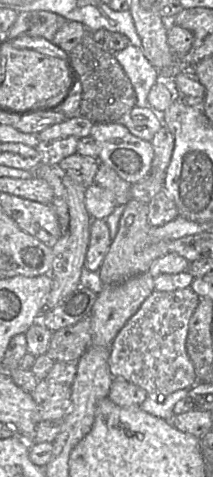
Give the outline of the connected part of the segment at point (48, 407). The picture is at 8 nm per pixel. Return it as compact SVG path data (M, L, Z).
M42 379L30 394L38 406L40 421L63 419L71 408L71 388L68 385Z

